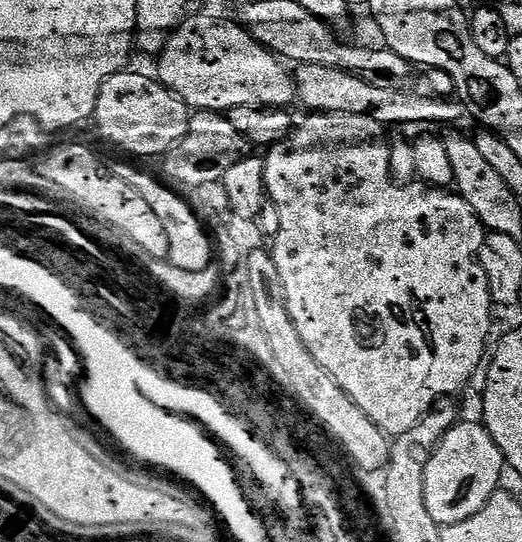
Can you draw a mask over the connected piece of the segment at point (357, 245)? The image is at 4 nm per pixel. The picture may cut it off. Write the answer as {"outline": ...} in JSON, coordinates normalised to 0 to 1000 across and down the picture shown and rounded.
{"outline":[[[594,207],[584,212],[588,218],[579,227],[561,234],[559,245],[550,253],[546,262],[531,262],[527,269],[515,271],[508,279],[506,297],[506,332],[510,334],[510,354],[515,371],[521,375],[521,387],[533,393],[533,434],[525,439],[525,454],[521,452],[521,467],[525,485],[529,487],[529,502],[536,502],[536,524],[544,531],[544,554],[552,561],[552,583],[559,590],[559,598],[567,605],[567,613],[575,613],[575,627],[582,627],[582,635],[590,642],[590,649],[605,664],[605,672],[613,672],[613,679],[621,679],[621,686],[628,686],[628,694],[636,694],[636,701],[644,701],[644,708],[651,708],[651,716],[678,744],[690,753],[690,760],[697,760],[697,768],[705,768],[705,775],[713,775],[713,782],[720,782],[720,790],[728,790],[743,804],[761,804],[782,797],[782,790],[797,790],[797,782],[807,771],[835,747],[843,734],[860,734],[875,729],[875,720],[885,720],[900,705],[900,696],[916,683],[916,673],[925,668],[935,653],[935,638],[931,646],[931,629],[939,624],[939,572],[943,574],[943,559],[939,541],[935,539],[935,509],[927,509],[927,494],[920,487],[916,474],[920,472],[920,458],[927,450],[933,426],[927,423],[923,410],[912,399],[912,391],[904,391],[904,376],[897,376],[868,349],[849,347],[843,343],[818,343],[814,336],[791,334],[784,339],[757,336],[747,325],[747,271],[743,268],[741,234],[730,225],[713,221],[695,210],[613,210]]]}

